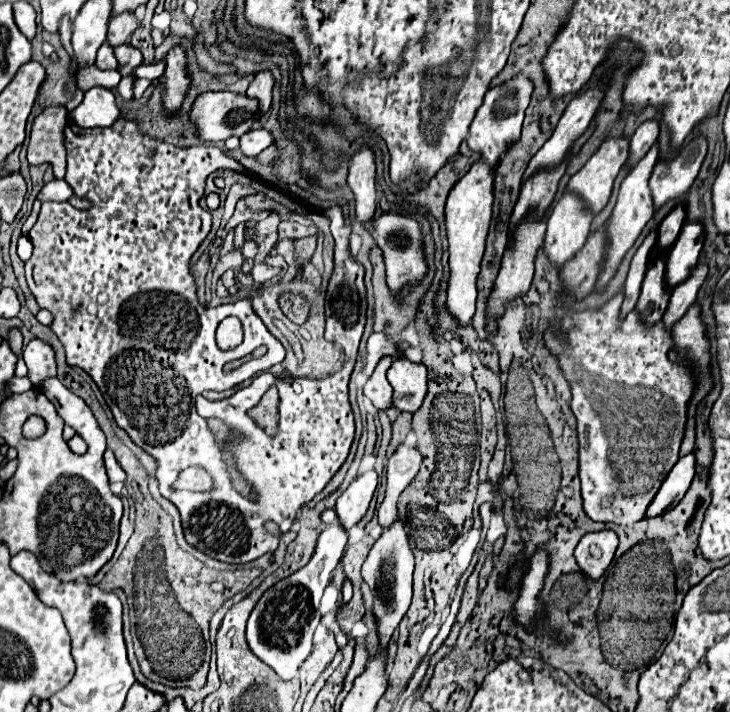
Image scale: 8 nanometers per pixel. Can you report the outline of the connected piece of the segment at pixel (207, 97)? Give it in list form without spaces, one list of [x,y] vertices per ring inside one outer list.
[[[207,92],[199,96],[191,110],[191,122],[197,130],[197,136],[203,142],[223,142],[231,136],[243,136],[251,130],[253,122],[261,118],[261,110],[255,98],[247,98],[235,92]]]

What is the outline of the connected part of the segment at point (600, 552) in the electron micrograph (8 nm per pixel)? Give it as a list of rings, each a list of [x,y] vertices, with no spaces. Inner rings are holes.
[[[599,530],[585,534],[575,548],[579,568],[593,580],[601,578],[615,556],[617,544],[619,544],[617,534],[613,530]]]

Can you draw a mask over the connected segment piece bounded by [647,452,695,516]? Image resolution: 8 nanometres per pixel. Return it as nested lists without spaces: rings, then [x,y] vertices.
[[[691,452],[683,458],[679,458],[679,462],[673,466],[673,470],[665,478],[663,486],[659,488],[655,500],[651,502],[647,516],[661,516],[667,510],[675,508],[681,502],[681,498],[685,496],[685,492],[689,490],[693,476],[695,476],[695,454]]]

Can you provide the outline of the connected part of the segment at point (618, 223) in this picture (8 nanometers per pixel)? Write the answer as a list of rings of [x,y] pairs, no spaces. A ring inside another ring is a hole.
[[[655,142],[655,146],[643,156],[641,162],[637,162],[631,172],[627,174],[627,178],[621,182],[621,188],[619,188],[619,198],[617,198],[617,204],[615,204],[615,210],[611,214],[611,218],[607,220],[609,222],[609,228],[607,228],[607,258],[605,258],[605,264],[603,264],[603,270],[599,274],[599,280],[595,284],[595,288],[603,288],[611,276],[615,274],[621,258],[625,256],[625,252],[633,246],[633,242],[637,240],[637,236],[641,234],[643,226],[651,220],[653,216],[653,198],[651,198],[651,190],[649,190],[649,176],[653,172],[653,166],[659,158],[659,142]]]

